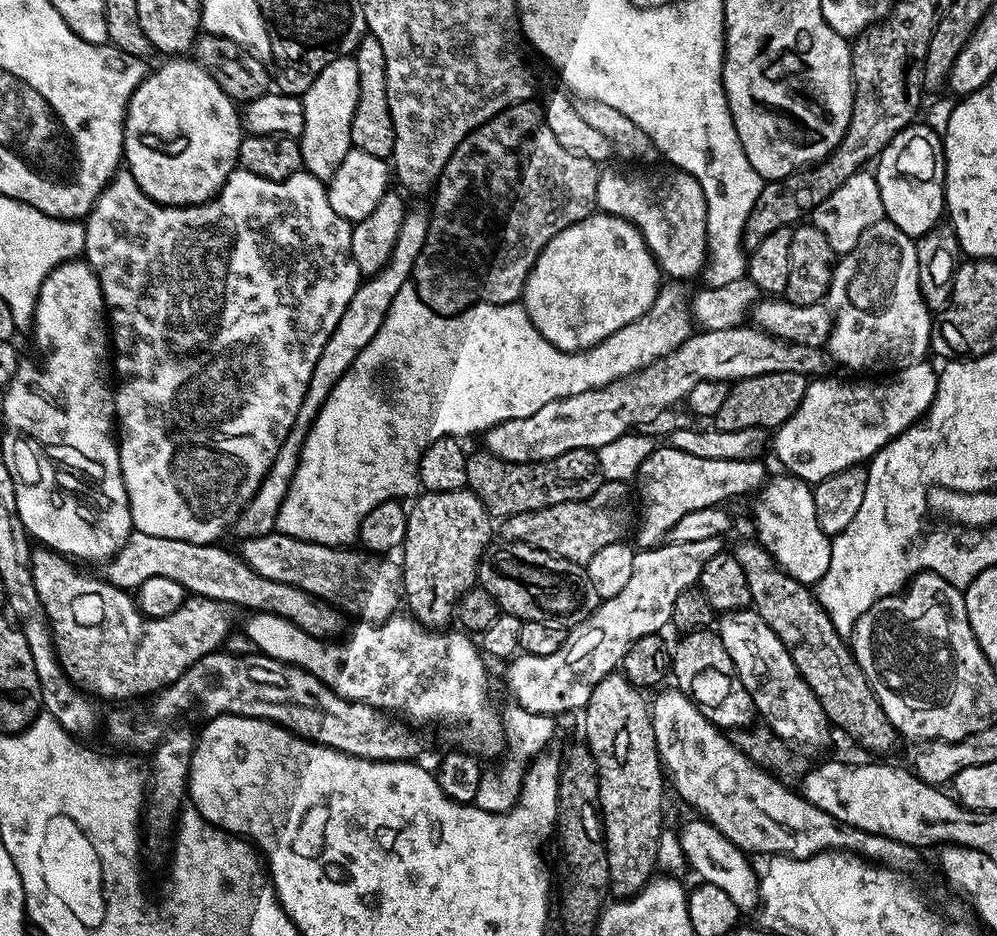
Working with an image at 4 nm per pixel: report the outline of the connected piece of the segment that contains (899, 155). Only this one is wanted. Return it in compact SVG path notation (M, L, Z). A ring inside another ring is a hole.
M924 122L904 128L883 150L874 164L878 194L882 194L884 215L898 230L913 238L941 223L946 212L944 198L944 141Z

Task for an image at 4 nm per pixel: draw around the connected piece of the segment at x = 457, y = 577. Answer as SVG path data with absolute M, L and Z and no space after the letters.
M469 487L446 490L445 492L421 491L411 501L411 504L407 509L408 521L402 545L402 553L404 552L402 600L406 608L408 604L407 611L413 620L425 624L428 628L444 630L453 623L456 615L456 603L462 598L462 594L466 594L466 590L477 587L480 560L493 543L492 523L494 523L494 517Z

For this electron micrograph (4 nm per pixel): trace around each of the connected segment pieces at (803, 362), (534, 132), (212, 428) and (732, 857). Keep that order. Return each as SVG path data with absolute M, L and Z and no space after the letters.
M755 326L700 330L670 354L658 358L653 364L645 364L622 380L546 402L546 406L542 406L538 414L530 414L530 418L514 418L494 425L483 433L483 447L506 462L519 464L558 458L558 454L570 450L597 450L631 433L637 427L636 420L642 419L647 412L668 408L679 400L681 403L703 380L735 382L775 372L797 372L809 378L819 378L829 371L828 364L830 360L824 348L792 344L771 336L769 332L761 332Z
M535 99L523 100L521 104L510 106L502 110L494 118L490 118L485 124L480 124L468 133L468 137L456 147L454 154L446 162L439 180L434 185L436 197L432 200L430 215L428 218L428 233L426 242L422 246L422 254L418 254L416 265L412 271L411 283L416 286L418 298L430 310L434 310L439 316L456 316L468 308L473 308L476 304L514 304L524 295L526 278L538 258L538 254L566 226L574 226L574 222L582 222L582 218L592 215L597 211L596 195L598 194L598 178L600 168L593 161L585 156L574 154L554 138L554 130L544 121L544 110Z
M237 167L236 171L228 176L228 180L222 186L222 190L214 199L207 200L201 204L182 206L181 208L154 202L141 190L138 182L134 182L134 178L127 170L117 171L109 184L102 190L102 194L96 199L95 204L92 205L92 210L86 217L84 229L86 230L84 256L86 257L87 264L96 271L96 277L104 295L106 319L110 325L110 344L115 352L114 376L117 381L121 380L120 385L119 383L115 385L114 395L116 398L116 419L118 421L120 473L124 475L124 485L126 486L128 505L132 515L132 527L135 531L142 534L154 534L155 536L178 538L179 540L203 541L205 539L204 520L220 520L223 516L232 518L243 512L244 507L248 505L248 500L254 498L260 483L266 478L266 474L270 470L270 466L274 462L282 442L288 437L288 432L296 424L298 410L302 406L302 398L306 394L308 383L310 382L310 374L314 374L314 366L318 362L318 358L322 354L330 334L334 334L334 330L338 326L338 318L342 318L342 313L345 312L346 306L350 306L350 298L354 298L354 290L362 282L362 273L352 257L352 224L344 220L342 214L338 214L334 210L334 206L330 206L330 198L328 197L325 181L314 178L308 172L301 170L285 180L271 180L270 178L258 178L258 174L250 174L245 168Z
M692 818L684 829L679 829L682 850L685 852L687 867L700 875L699 879L710 886L718 886L730 897L730 902L740 908L741 913L755 909L760 902L760 882L758 872L752 869L747 855L740 851L734 842L730 842L719 830L703 818Z

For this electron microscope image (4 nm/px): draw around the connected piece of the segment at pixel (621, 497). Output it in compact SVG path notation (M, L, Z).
M605 480L588 500L562 502L542 510L523 512L503 521L505 541L529 544L575 564L587 565L598 550L619 544L634 524L634 492L625 481Z

